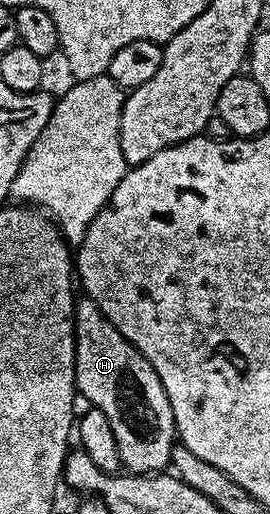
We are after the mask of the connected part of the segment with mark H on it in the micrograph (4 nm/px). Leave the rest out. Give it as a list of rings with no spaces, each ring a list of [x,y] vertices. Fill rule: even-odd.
[[[80,297],[76,300],[76,390],[79,394],[88,397],[92,406],[102,409],[102,413],[106,413],[106,421],[110,421],[110,429],[114,429],[114,439],[118,441],[120,462],[125,472],[133,475],[155,475],[163,472],[171,464],[172,449],[177,446],[178,436],[174,409],[170,409],[170,397],[166,397],[166,389],[162,389],[162,381],[158,377],[158,373],[154,373],[150,361],[146,361],[146,357],[142,357],[140,350],[130,341],[126,341],[126,337],[122,337],[122,333],[118,333],[115,325],[98,309],[96,302],[87,297]]]

